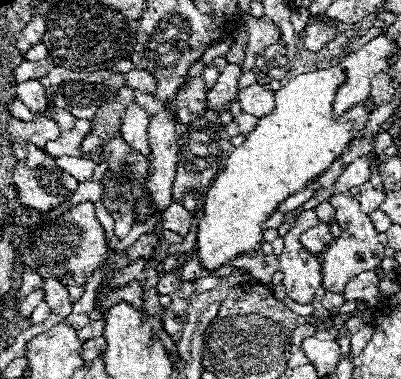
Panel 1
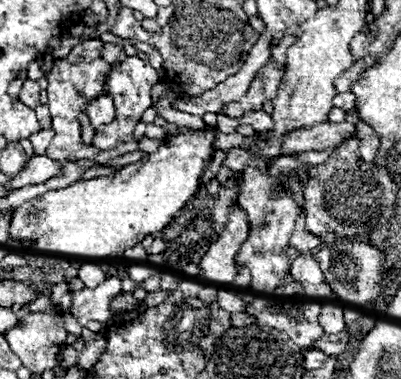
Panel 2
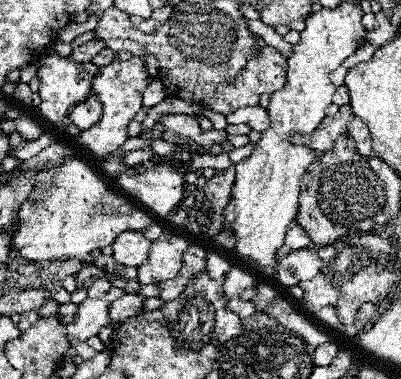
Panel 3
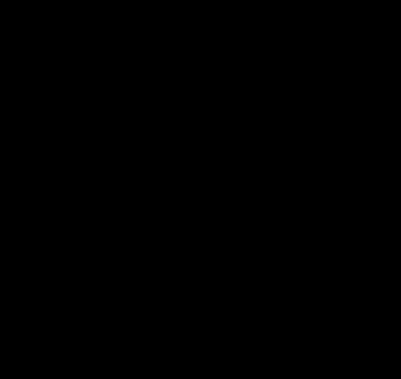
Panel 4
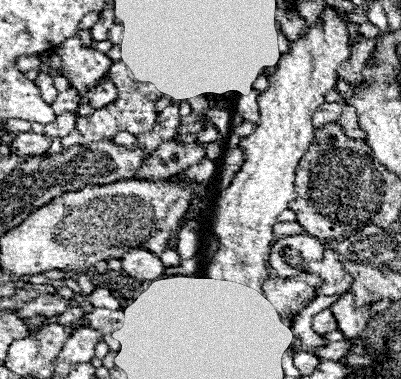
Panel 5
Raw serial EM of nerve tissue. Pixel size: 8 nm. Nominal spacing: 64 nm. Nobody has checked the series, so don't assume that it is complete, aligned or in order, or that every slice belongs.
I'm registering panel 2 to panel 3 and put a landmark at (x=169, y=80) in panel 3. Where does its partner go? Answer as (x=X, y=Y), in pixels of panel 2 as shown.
(x=176, y=77)

